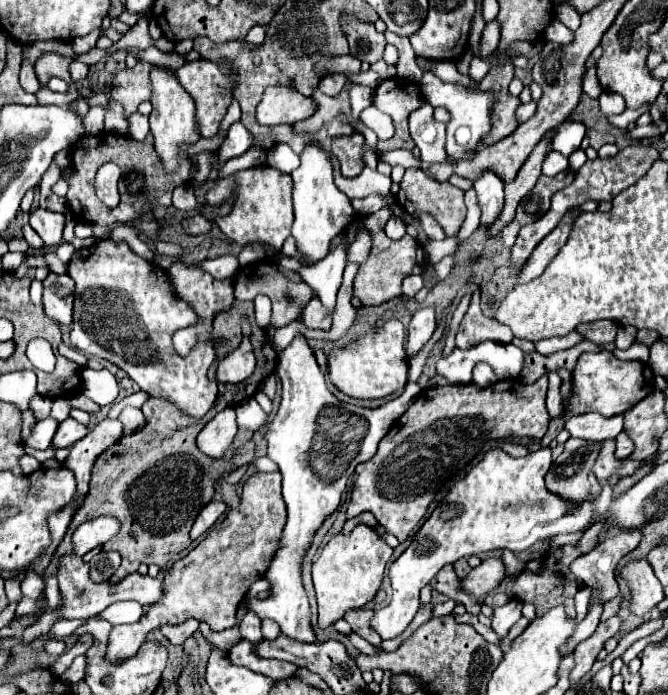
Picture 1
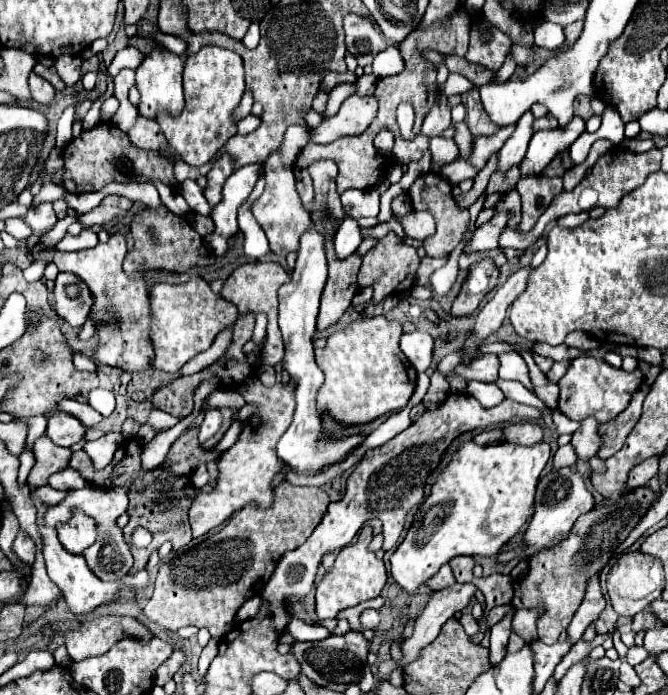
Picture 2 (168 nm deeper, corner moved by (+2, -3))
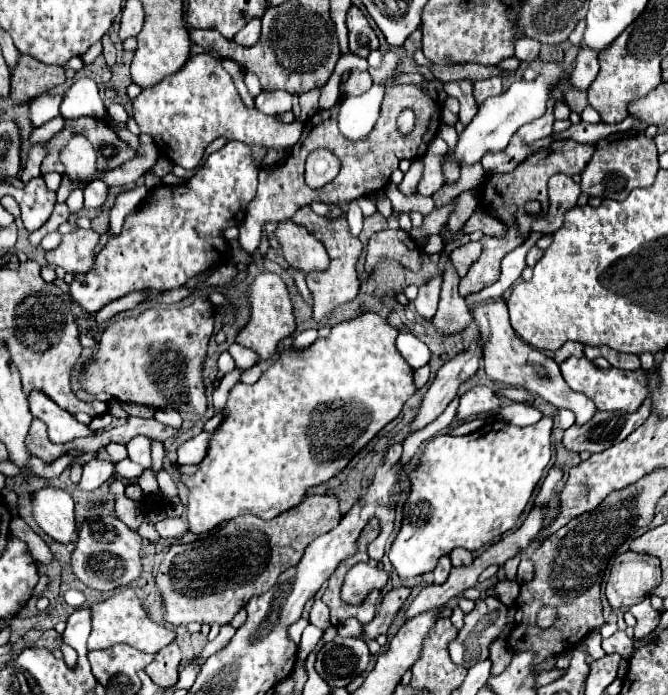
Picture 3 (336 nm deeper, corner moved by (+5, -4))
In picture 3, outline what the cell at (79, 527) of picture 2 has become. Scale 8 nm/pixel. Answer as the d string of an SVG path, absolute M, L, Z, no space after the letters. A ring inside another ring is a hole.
M43 487L33 491L33 519L35 523L59 543L75 543L77 527L73 515L73 499L69 493Z

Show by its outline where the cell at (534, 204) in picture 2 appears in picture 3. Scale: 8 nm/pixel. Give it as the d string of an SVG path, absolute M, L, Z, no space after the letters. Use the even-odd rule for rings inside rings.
M553 175L549 179L549 213L533 223L533 231L541 231L543 235L555 233L563 223L565 211L577 205L581 195L581 187L567 175Z

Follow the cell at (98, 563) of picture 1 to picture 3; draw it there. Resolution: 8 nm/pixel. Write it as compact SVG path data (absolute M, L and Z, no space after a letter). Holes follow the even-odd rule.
M97 515L89 517L79 529L79 539L75 551L71 555L71 567L79 581L97 591L111 591L135 581L141 567L141 535L131 531L125 523L115 519L113 515Z

